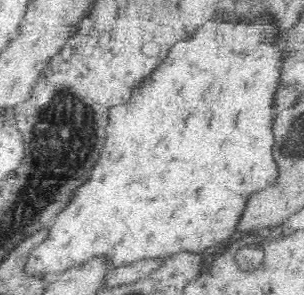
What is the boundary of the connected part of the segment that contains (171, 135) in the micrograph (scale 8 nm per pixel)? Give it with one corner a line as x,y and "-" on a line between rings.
234,17
224,20
212,20
202,23
191,36
177,41
167,51
161,64
131,89
129,102
123,106
111,106
109,122
105,128
105,146
89,171
87,182
72,190
73,196
69,204
59,210
47,226
46,237
33,247
26,258
27,264
23,266
25,276
34,278
58,277
60,273
69,269
78,269
91,261
91,258
102,257
110,269
121,268
125,264
133,264
139,260
149,258
168,257
180,252
203,253
206,248
219,244
222,240
233,237
237,232
235,225
239,215
245,208
247,197
259,189
272,184
275,176
275,164
271,160
271,144
273,144
272,126
270,126
275,111
272,110
272,96
278,81
281,67
280,49
272,45
274,25
269,23
270,18
263,18
257,24
239,24

